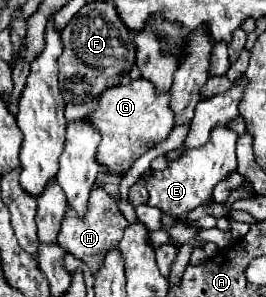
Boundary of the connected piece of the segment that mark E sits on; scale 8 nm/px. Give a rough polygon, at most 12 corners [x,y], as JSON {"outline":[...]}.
{"outline":[[217,127],[145,181],[147,205],[183,217],[237,169],[237,133]]}

